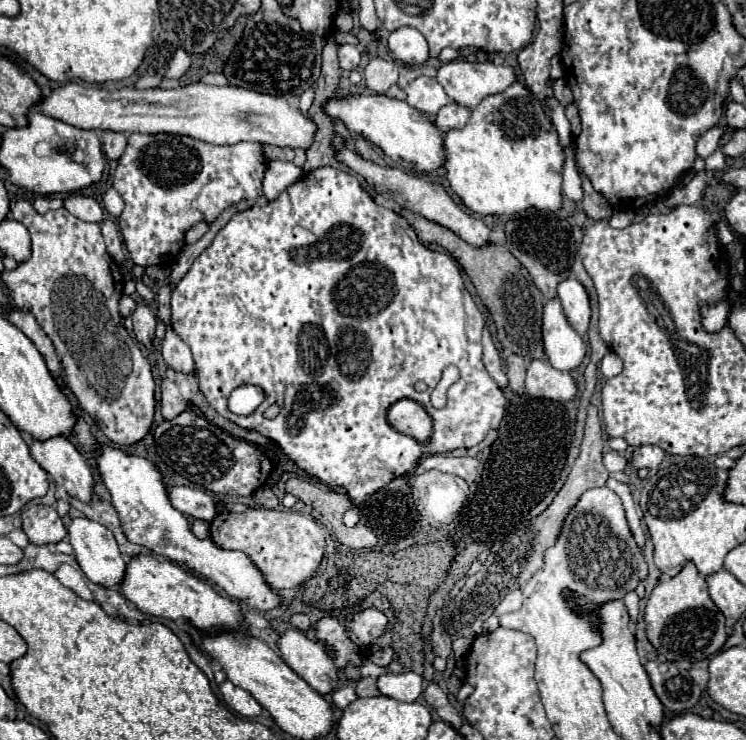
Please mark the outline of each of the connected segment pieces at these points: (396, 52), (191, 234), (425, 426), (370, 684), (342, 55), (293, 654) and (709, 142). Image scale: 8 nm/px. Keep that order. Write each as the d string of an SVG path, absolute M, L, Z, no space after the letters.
M401 27L393 33L389 33L387 45L395 59L399 59L411 67L425 65L429 59L429 45L427 45L425 37L413 27Z
M197 223L197 225L193 225L193 227L187 231L185 241L187 241L187 243L197 243L197 241L207 233L207 229L209 229L207 223Z
M401 399L397 401L387 415L387 421L397 431L413 437L415 441L423 443L431 437L431 417L423 409L423 405L415 403L413 399Z
M363 677L357 685L355 685L355 693L359 697L373 697L373 695L381 695L377 689L377 677Z
M339 45L339 65L343 71L353 71L359 67L359 49L355 45Z
M287 629L279 635L277 647L283 661L317 693L327 695L335 691L339 671L321 643L309 639L297 629Z
M713 127L713 129L709 129L707 133L703 133L701 137L699 137L699 143L697 143L697 147L695 147L695 151L697 151L697 157L701 157L701 159L707 159L713 151L715 151L715 147L717 147L717 143L719 143L719 137L723 135L723 127Z

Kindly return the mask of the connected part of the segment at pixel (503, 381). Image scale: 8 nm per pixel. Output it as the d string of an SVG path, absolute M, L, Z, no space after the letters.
M485 327L483 331L483 363L485 363L485 369L487 373L493 377L493 381L503 389L509 385L507 381L507 375L503 373L501 369L501 359L499 359L499 353L491 341L491 335L489 335L489 329Z

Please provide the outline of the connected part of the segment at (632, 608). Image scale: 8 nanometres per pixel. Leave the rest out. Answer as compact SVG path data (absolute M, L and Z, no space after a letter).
M629 591L625 597L623 597L627 609L629 609L629 617L631 617L631 623L637 621L637 613L639 613L639 597L635 591Z

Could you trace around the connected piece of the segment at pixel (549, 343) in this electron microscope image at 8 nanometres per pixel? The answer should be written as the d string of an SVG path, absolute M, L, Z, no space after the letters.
M549 299L543 307L543 347L547 361L559 371L575 369L585 357L585 343L567 323L559 299Z

